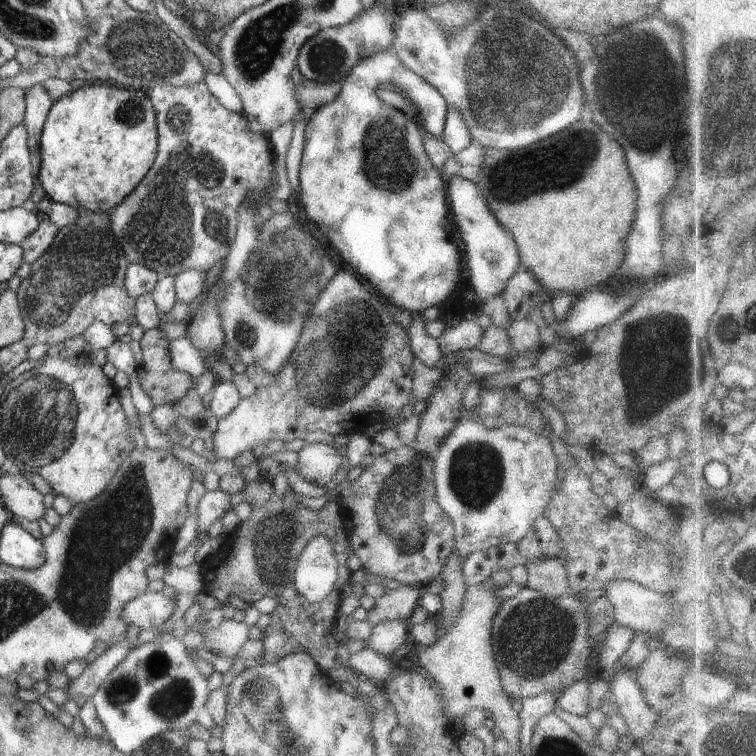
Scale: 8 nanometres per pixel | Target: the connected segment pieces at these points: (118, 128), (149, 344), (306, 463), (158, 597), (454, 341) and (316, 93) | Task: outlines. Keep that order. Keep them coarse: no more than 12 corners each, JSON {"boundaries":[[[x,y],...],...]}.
{"boundaries":[[[88,83],[54,101],[35,176],[110,212],[158,152],[147,92]],[[158,327],[140,339],[140,387],[154,405],[178,402],[192,386],[172,368],[170,340]],[[299,445],[299,474],[331,483],[344,454],[336,445]],[[147,591],[124,606],[122,620],[139,630],[163,630],[176,605]],[[476,320],[446,328],[438,340],[444,356],[476,349],[484,328]],[[341,80],[296,84],[300,108],[312,112],[340,94]]]}

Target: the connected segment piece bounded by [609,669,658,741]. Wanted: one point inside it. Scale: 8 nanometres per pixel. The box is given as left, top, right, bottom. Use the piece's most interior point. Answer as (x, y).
(627, 696)

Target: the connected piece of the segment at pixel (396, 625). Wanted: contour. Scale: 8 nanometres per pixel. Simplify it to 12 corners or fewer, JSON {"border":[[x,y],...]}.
{"border":[[409,621],[373,625],[368,648],[390,659],[410,640]]}

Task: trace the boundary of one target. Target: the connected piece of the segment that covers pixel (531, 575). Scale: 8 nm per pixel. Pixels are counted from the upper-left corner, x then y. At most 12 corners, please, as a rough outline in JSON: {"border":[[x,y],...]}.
{"border":[[546,556],[525,566],[527,587],[560,598],[573,591],[566,565]]}

